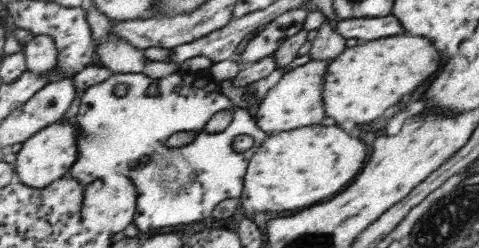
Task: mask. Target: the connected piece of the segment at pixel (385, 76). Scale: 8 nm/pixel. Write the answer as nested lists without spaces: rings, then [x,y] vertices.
[[[390,36],[372,42],[359,42],[328,64],[322,88],[326,116],[334,118],[338,124],[372,122],[390,106],[398,104],[402,96],[408,96],[426,84],[440,66],[440,52],[422,36]]]

